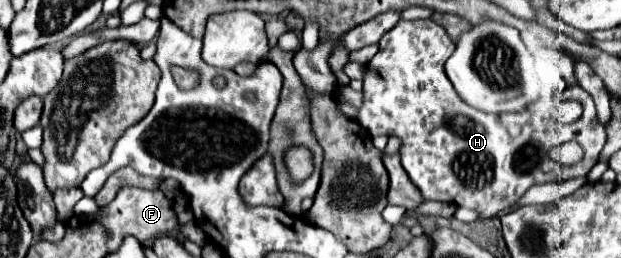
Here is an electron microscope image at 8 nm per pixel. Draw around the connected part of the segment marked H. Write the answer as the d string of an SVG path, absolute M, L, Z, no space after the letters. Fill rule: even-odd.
M433 19L417 21L399 21L391 31L387 31L379 41L377 55L367 63L363 77L363 103L359 107L359 123L373 135L395 135L401 139L399 155L401 165L407 171L409 179L417 185L425 199L455 203L467 209L477 211L481 217L489 219L497 213L513 207L523 193L539 183L549 181L567 181L575 177L585 177L593 165L599 161L599 153L605 145L605 127L597 121L597 111L593 97L581 87L569 87L559 99L577 99L583 105L583 113L573 123L557 123L551 119L549 99L539 99L521 113L503 113L489 115L469 107L457 91L453 89L449 77L445 75L445 61L451 57L455 45L441 25ZM565 141L577 141L585 157L573 165L561 165L551 159L549 151Z

